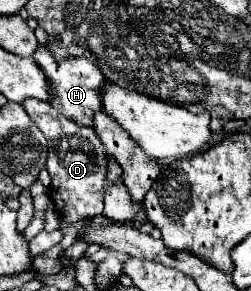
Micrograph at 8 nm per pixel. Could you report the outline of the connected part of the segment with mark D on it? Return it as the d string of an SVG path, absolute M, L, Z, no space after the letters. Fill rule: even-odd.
M29 98L23 102L25 112L33 118L33 122L41 128L41 132L49 140L49 156L47 156L47 170L53 178L49 196L63 216L65 222L79 222L87 216L97 216L103 212L103 196L107 190L107 162L111 154L103 148L101 140L97 138L95 130L91 126L81 126L57 110L53 112L53 106L49 102L41 102L35 98Z

